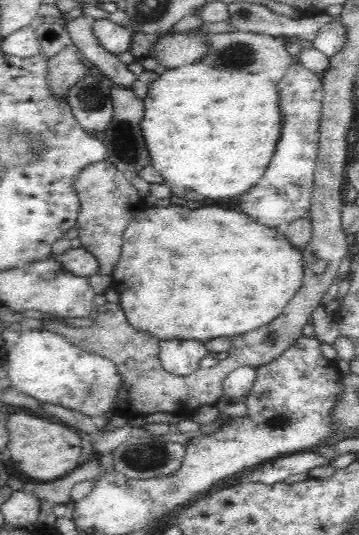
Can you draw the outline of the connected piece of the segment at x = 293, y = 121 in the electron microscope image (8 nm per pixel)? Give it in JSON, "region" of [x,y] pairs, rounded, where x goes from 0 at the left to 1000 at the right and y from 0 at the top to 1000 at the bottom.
{"region":[[[822,118],[802,127],[802,136],[777,153],[786,174],[788,207],[802,211],[802,234],[791,234],[791,264],[758,293],[735,338],[713,346],[696,361],[669,368],[669,391],[702,398],[741,422],[791,422],[819,409],[847,404],[864,387],[872,323],[889,271],[889,222],[900,194],[897,142],[864,133],[847,120]]]}

